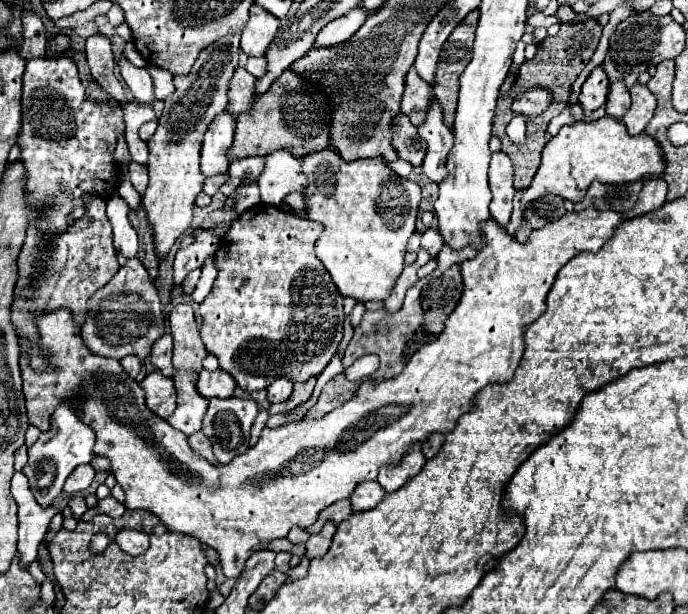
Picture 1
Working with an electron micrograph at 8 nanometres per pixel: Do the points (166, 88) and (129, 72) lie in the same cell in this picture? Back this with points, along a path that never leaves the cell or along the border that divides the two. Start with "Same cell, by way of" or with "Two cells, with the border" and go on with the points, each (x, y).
Two cells, with the border (147, 66), (150, 69), (150, 74), (154, 81), (156, 98)

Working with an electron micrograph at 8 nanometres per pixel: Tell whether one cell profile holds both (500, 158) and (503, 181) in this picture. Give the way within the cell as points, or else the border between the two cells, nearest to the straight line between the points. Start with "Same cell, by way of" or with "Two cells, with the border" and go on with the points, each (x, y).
Same cell, by way of (505, 169)

